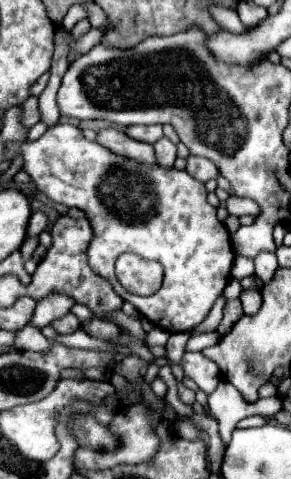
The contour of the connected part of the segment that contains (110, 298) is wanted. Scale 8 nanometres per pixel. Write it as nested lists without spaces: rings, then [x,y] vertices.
[[[60,216],[60,218],[54,222],[50,234],[52,234],[52,246],[48,248],[46,258],[38,264],[38,270],[34,272],[30,286],[26,286],[26,296],[32,296],[32,298],[38,302],[38,300],[42,300],[44,296],[48,296],[50,292],[52,292],[52,294],[54,294],[54,292],[56,292],[56,294],[66,294],[66,296],[74,298],[76,302],[86,304],[86,306],[90,308],[90,312],[92,312],[96,318],[100,318],[100,320],[108,320],[108,322],[114,322],[114,320],[110,320],[108,316],[110,316],[112,312],[116,312],[116,310],[122,308],[122,300],[116,296],[116,292],[112,290],[112,286],[110,286],[106,280],[100,280],[100,276],[96,276],[96,274],[88,268],[88,262],[86,262],[86,248],[88,248],[90,238],[92,238],[92,230],[90,230],[88,220],[86,220],[86,218]]]

